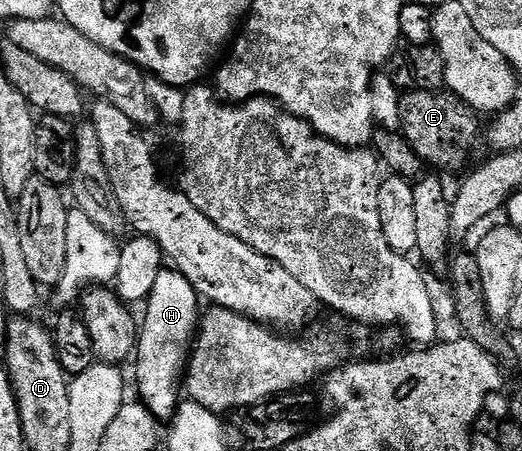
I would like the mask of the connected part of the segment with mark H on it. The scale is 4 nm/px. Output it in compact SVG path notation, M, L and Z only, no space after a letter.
M164 269L159 272L150 295L145 300L147 316L142 316L139 328L139 345L135 375L139 378L139 395L149 410L160 421L174 420L181 402L181 380L185 375L185 364L192 354L193 344L201 320L201 296L178 269Z

